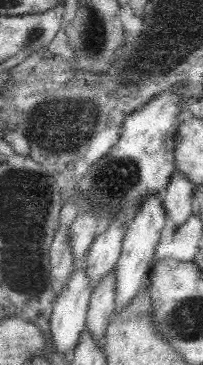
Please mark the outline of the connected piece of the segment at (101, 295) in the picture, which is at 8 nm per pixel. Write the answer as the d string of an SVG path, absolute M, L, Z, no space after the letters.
M114 269L100 279L100 283L92 289L87 311L85 312L85 329L92 341L102 345L108 321L114 310Z

